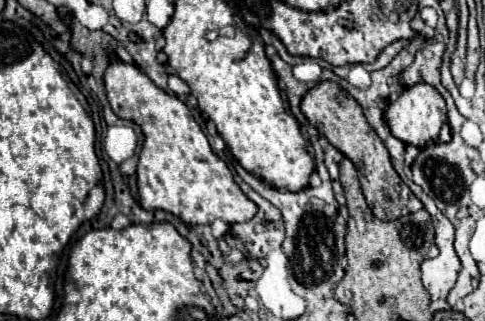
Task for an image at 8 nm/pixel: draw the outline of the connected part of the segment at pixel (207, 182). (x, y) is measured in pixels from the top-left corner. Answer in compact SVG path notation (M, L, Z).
M112 61L104 75L108 101L118 117L136 121L144 131L144 147L138 159L140 205L146 211L164 209L188 225L210 225L216 219L244 223L258 211L238 183L228 165L212 151L206 135L192 117L192 111L176 95L168 95L138 67Z

